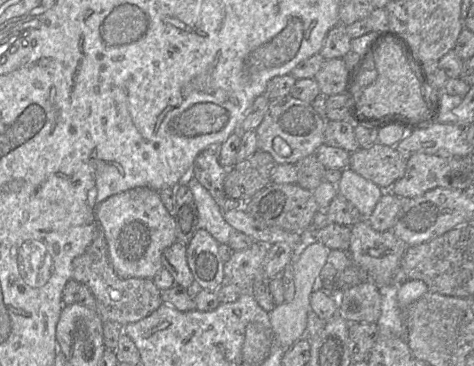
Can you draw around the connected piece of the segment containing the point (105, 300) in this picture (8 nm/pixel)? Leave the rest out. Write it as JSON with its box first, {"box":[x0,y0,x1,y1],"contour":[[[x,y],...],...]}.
{"box":[72,224,163,326],"contour":[[[98,224],[89,246],[72,262],[72,278],[91,290],[96,300],[96,311],[103,322],[125,326],[147,317],[163,303],[161,290],[152,279],[122,278],[116,274],[110,262],[103,230]]]}

